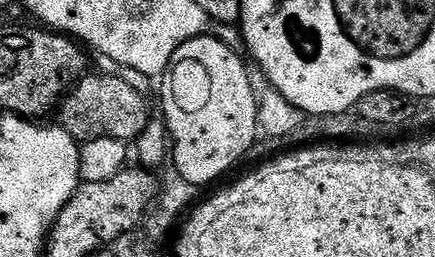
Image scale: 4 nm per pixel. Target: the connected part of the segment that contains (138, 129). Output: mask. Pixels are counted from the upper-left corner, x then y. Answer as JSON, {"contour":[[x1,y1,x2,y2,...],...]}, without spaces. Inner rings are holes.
{"contour":[[92,71,65,92,58,106,58,125,77,143,93,141,99,137,113,137,125,143,132,143,148,126,148,99,145,94,130,87,126,79,116,77,113,73]]}

